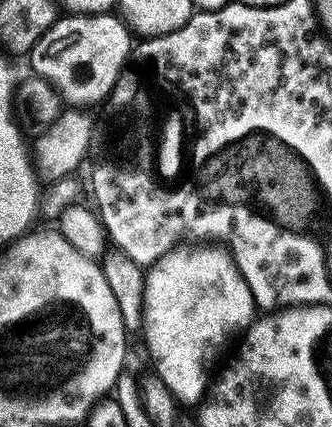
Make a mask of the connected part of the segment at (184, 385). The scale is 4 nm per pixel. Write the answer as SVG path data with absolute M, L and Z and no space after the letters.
M222 247L178 250L171 249L161 255L145 272L144 322L140 331L146 334L146 347L155 359L153 370L179 404L194 405L208 385L206 362L216 358L234 334L237 336L250 326L256 315L256 304L227 248L226 251Z

